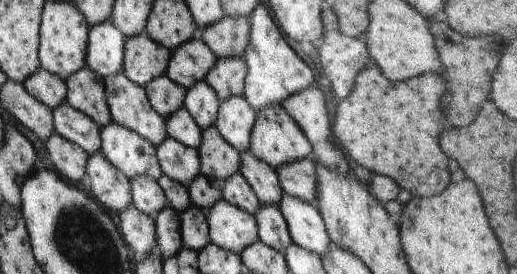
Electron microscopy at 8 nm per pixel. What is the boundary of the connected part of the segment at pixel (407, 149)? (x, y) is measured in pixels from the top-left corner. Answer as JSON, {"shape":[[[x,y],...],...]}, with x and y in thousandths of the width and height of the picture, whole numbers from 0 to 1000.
{"shape":[[[718,230],[692,266],[679,347],[652,383],[652,427],[646,427],[648,449],[642,449],[642,489],[694,602],[762,653],[776,693],[787,690],[799,715],[812,723],[849,712],[872,672],[872,631],[865,617],[868,577],[857,558],[847,518],[859,427],[857,409],[849,405],[849,376],[865,325],[863,288],[853,270],[822,263],[778,299],[760,299],[739,270],[733,241]]]}

